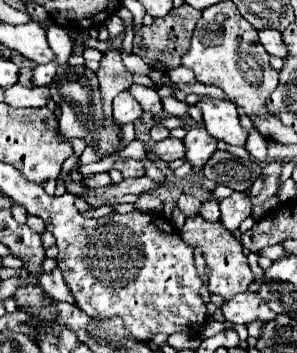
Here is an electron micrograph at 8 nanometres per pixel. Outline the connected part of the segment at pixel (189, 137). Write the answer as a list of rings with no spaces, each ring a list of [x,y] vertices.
[[[194,124],[184,138],[184,146],[186,160],[194,166],[194,170],[202,170],[208,158],[216,152],[216,138],[208,136],[204,124]]]

